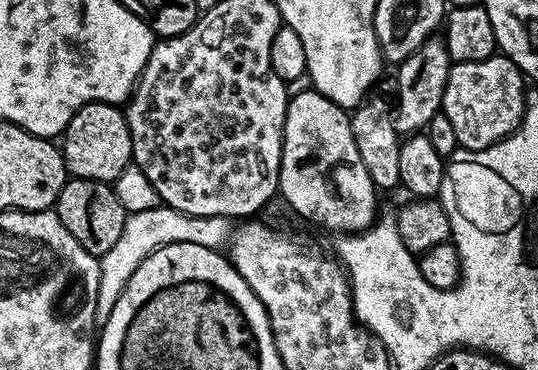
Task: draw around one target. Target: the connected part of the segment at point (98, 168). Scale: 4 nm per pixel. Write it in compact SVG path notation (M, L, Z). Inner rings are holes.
M95 101L83 105L72 116L62 134L64 166L72 177L114 183L126 167L133 164L132 140L125 110L119 105Z

